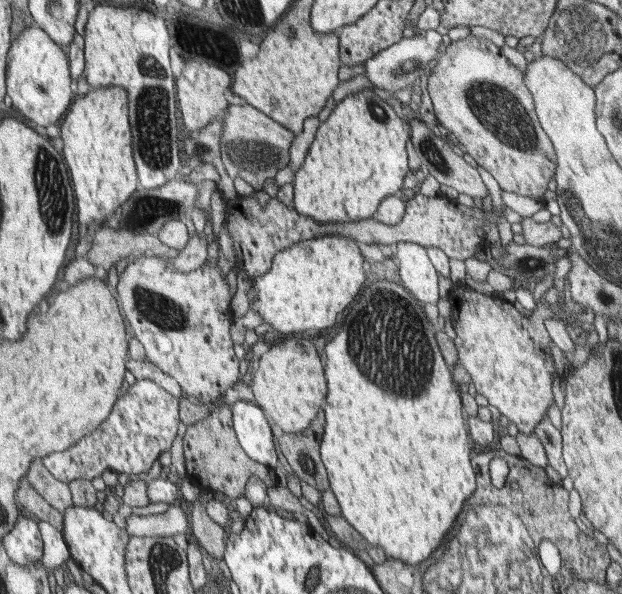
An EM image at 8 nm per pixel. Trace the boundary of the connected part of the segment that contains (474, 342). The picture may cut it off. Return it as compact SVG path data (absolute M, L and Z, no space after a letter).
M461 283L454 286L450 297L452 304L452 326L457 336L454 339L460 355L461 365L472 377L473 390L487 398L487 401L497 407L509 422L515 423L518 431L524 434L533 434L534 427L547 416L547 410L553 403L551 392L551 373L555 370L555 363L549 354L552 339L548 335L544 321L550 318L559 318L557 311L549 309L544 301L536 301L537 310L530 316L521 314L513 304L497 295L487 296L477 292L468 285Z

